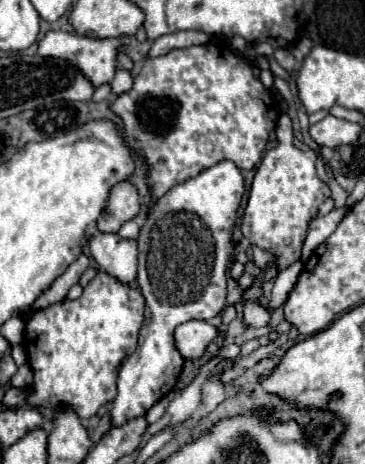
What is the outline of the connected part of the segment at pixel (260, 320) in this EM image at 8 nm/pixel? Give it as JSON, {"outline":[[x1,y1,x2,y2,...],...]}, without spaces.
{"outline":[[246,301,244,303,244,317,242,317,242,323,246,327,266,327,272,319,272,313,270,309,266,309,264,305,260,303,254,303,254,301]]}

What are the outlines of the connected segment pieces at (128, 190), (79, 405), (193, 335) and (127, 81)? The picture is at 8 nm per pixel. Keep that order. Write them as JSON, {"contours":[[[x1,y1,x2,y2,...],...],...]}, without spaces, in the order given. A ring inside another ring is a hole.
{"contours":[[[120,181,110,189,106,209,98,221,98,229,104,233,116,233,122,223,136,217,140,211,140,197,130,181]],[[102,271,84,287,80,299,64,299,48,309,34,311,24,331,28,363,34,371,30,405,52,409,68,405,82,419,96,415,100,405,116,397,118,369,136,349,142,321,144,297,140,289,120,285]],[[186,321,174,331,176,349,184,359,198,359,216,335,218,329,206,321]],[[118,69,118,71,116,71,116,77,114,77,112,83,110,83,110,87,112,87,112,93,114,93,114,95,126,93,126,91,132,87,132,77,130,77,130,73,124,71,124,69]]]}

